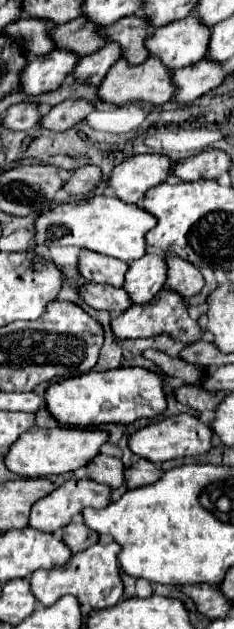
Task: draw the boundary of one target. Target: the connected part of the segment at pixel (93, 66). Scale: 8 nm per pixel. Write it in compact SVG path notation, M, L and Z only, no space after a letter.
M106 43L100 51L86 55L78 61L74 77L78 81L100 85L112 63L116 63L118 59L120 59L120 47L116 47L116 43Z

